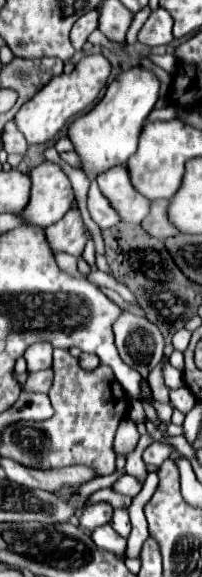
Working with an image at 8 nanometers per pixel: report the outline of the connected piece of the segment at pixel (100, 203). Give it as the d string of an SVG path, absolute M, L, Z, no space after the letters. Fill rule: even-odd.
M92 181L88 189L88 211L90 211L92 221L100 229L110 229L116 223L120 223L118 215L114 215L114 209L110 209L110 203L106 201L106 197L102 197L96 181Z

